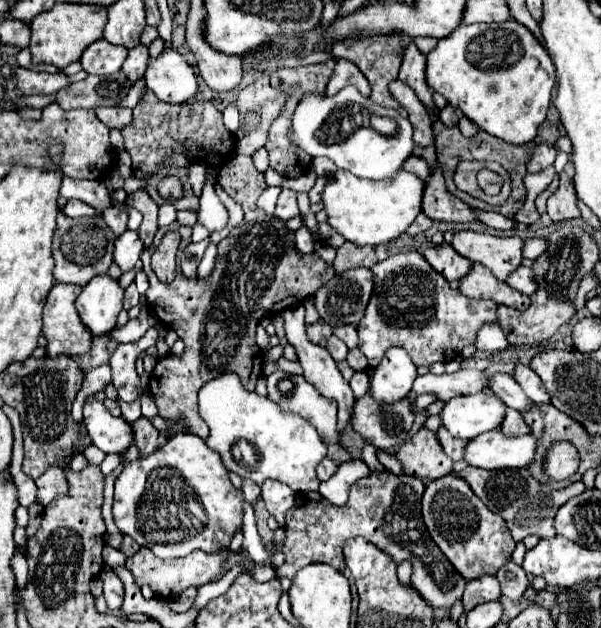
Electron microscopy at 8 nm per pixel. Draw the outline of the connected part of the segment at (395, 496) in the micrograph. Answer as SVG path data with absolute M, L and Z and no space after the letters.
M372 471L368 477L352 485L350 499L344 507L334 507L322 501L318 493L298 495L298 507L290 509L286 515L286 541L282 545L286 563L278 567L278 575L292 579L298 569L310 563L326 563L338 571L344 571L344 543L354 537L364 537L366 541L378 545L382 551L392 555L396 563L410 561L414 567L412 587L420 595L424 595L424 599L432 607L442 607L450 611L454 603L462 599L466 581L458 575L452 563L426 533L420 513L422 493L424 483L418 477L398 477L388 471Z

